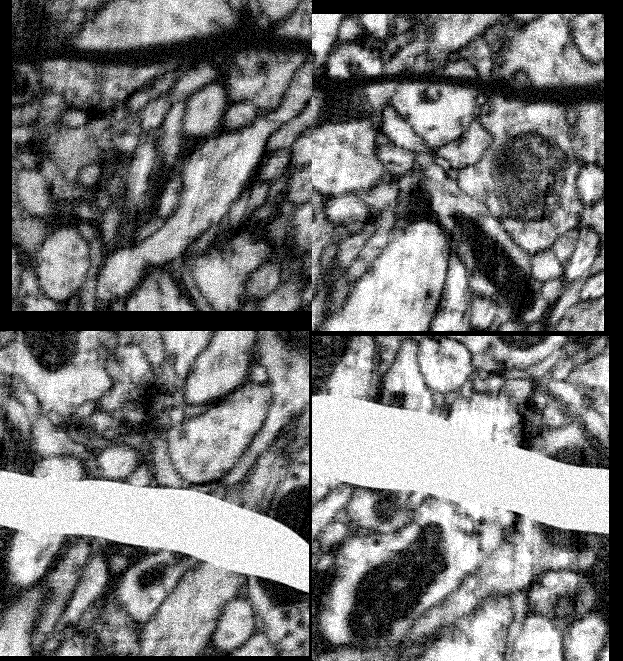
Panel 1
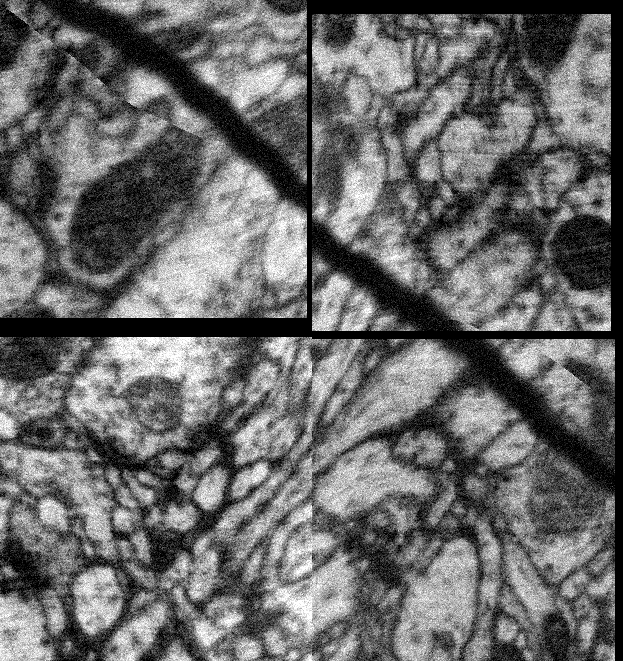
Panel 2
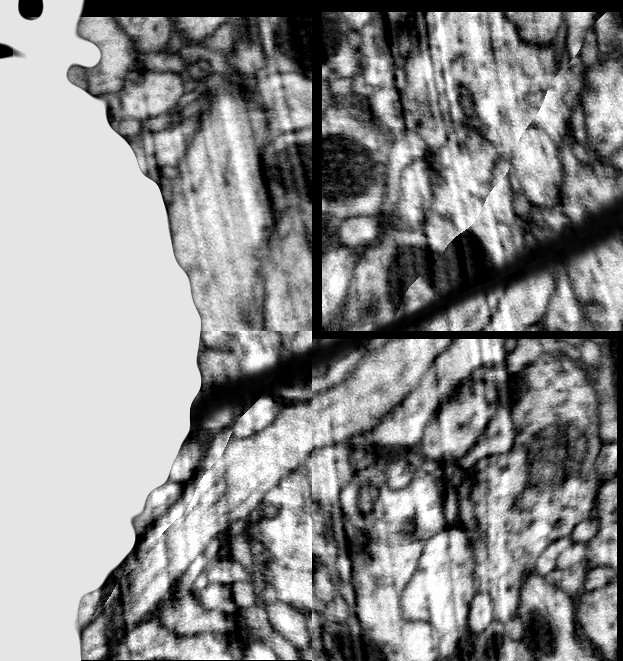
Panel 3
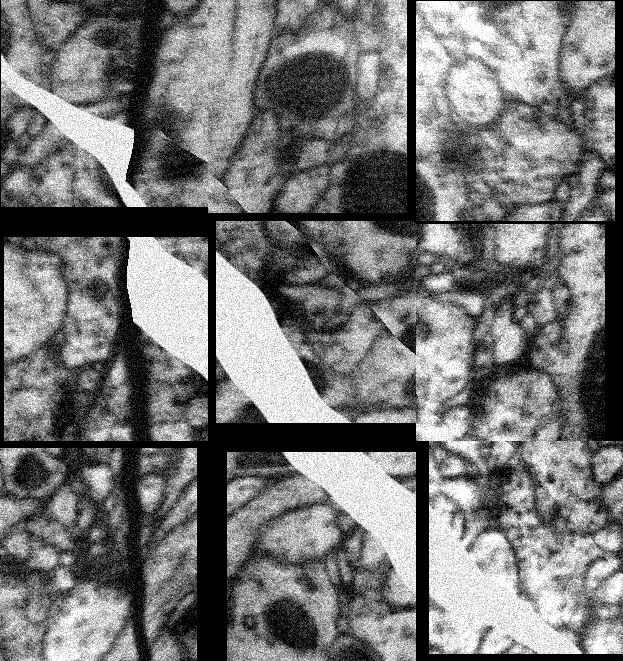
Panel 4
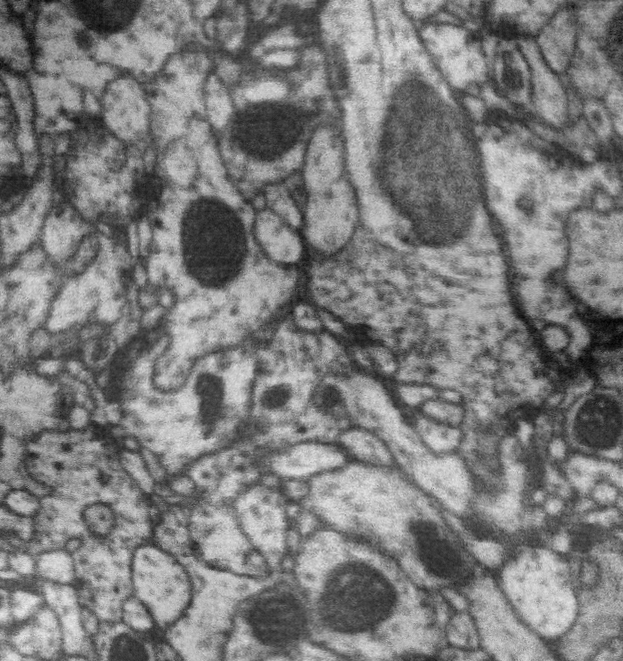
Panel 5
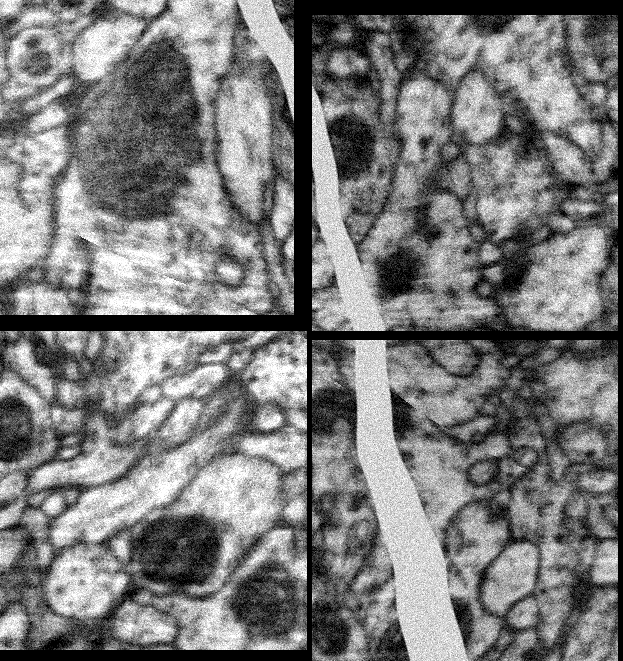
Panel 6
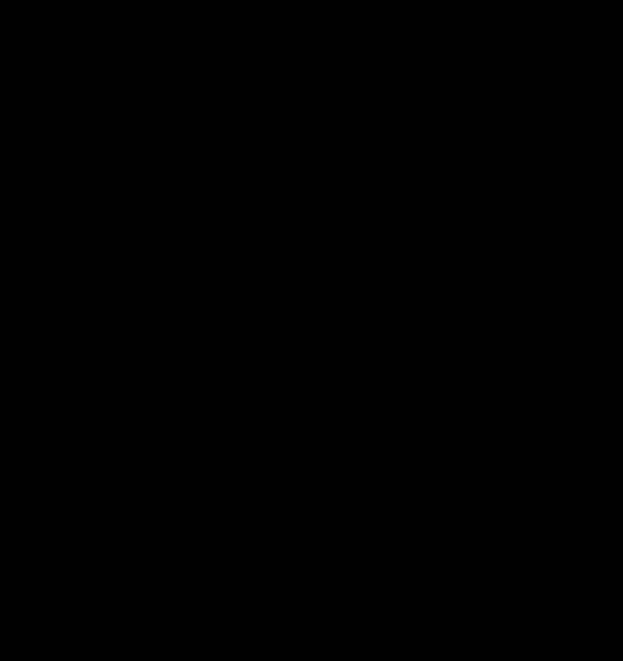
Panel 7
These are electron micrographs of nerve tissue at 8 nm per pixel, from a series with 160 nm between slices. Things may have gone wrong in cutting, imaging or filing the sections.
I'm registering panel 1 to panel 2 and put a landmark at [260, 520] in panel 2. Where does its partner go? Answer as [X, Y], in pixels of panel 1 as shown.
[258, 149]

